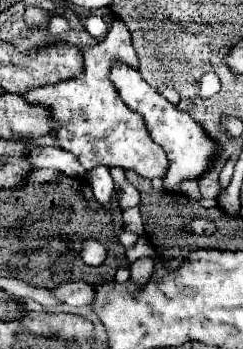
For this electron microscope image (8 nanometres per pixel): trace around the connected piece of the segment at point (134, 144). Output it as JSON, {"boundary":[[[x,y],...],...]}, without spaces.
{"boundary":[[[115,19],[103,41],[93,47],[79,45],[79,49],[83,53],[83,71],[75,79],[67,79],[47,87],[35,87],[25,91],[21,97],[31,105],[39,105],[49,111],[51,119],[57,123],[53,129],[57,145],[73,153],[87,171],[99,165],[119,165],[123,169],[133,169],[135,173],[147,179],[163,177],[169,166],[165,151],[149,137],[143,117],[139,117],[139,113],[131,111],[123,103],[119,91],[115,89],[109,77],[117,61],[139,69],[139,59],[131,45],[131,35],[127,27]]]}

